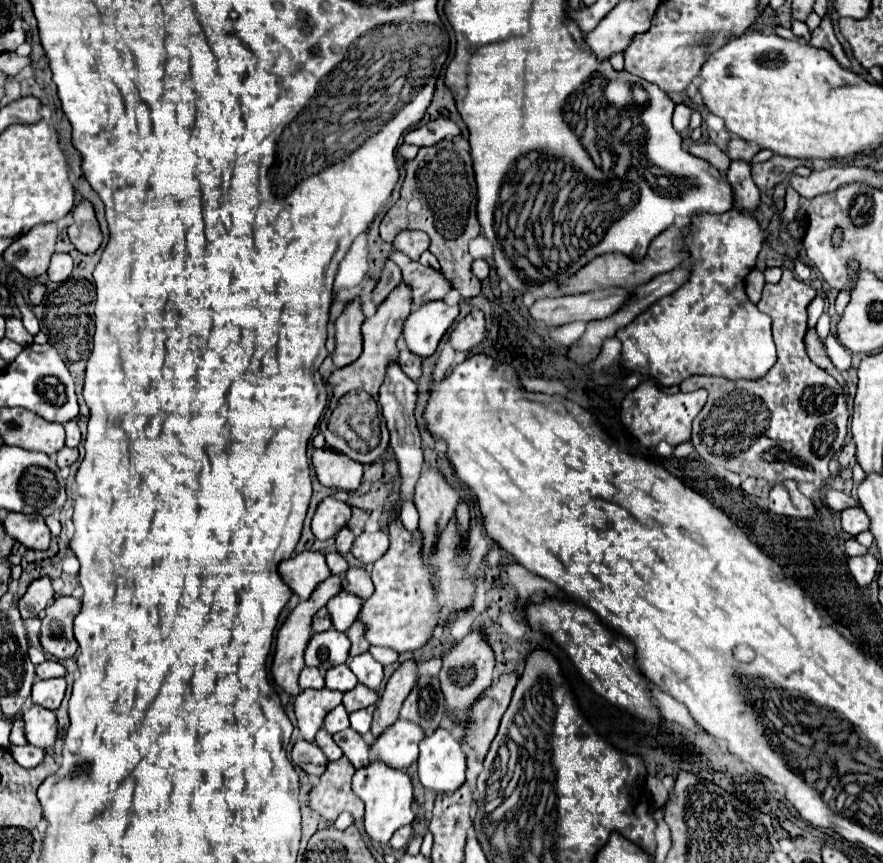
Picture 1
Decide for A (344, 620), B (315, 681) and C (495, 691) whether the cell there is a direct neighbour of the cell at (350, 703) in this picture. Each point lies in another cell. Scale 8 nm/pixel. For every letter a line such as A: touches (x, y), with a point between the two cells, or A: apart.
A: apart
B: apart
C: apart

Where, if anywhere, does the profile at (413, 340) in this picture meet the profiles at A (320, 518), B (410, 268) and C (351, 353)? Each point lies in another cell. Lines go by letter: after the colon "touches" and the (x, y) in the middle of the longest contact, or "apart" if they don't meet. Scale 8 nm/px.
A: apart
B: touches (429, 301)
C: apart

